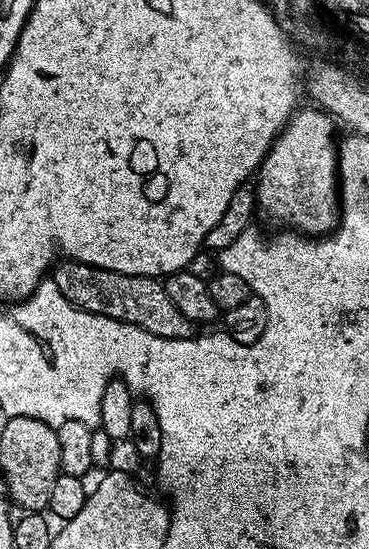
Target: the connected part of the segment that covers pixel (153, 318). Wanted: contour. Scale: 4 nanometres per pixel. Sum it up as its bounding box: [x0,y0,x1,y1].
[52,258,196,340]

